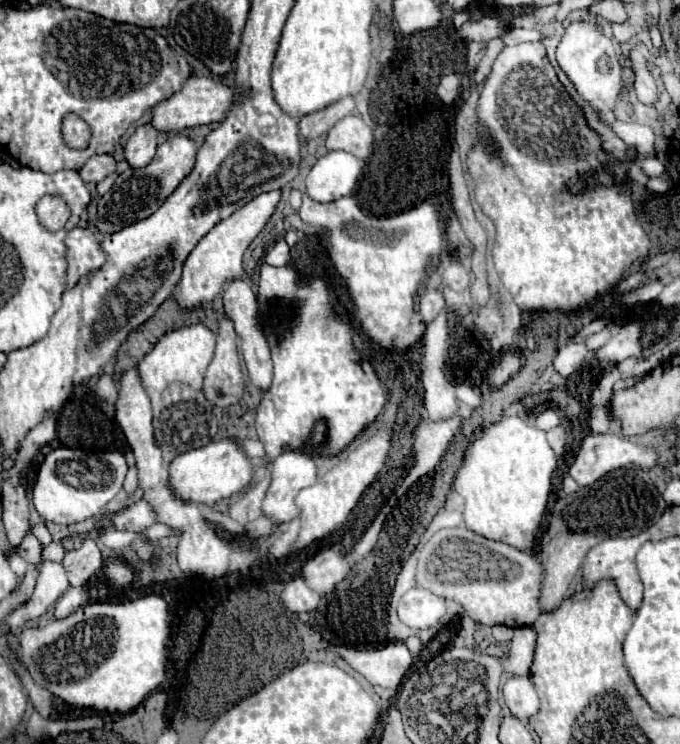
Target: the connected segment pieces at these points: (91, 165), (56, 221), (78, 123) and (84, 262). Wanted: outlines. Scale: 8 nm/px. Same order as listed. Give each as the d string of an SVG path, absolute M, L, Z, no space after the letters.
M95 155L79 169L79 175L85 183L99 183L113 171L115 171L115 159L111 155Z
M46 195L37 203L35 213L39 217L39 223L47 231L59 231L65 227L69 219L69 207L59 199L58 195Z
M67 115L63 121L63 137L69 147L83 149L89 143L89 127L83 123L83 119L75 119L75 115Z
M71 229L65 237L67 245L67 287L73 287L87 271L101 267L105 255L89 229Z

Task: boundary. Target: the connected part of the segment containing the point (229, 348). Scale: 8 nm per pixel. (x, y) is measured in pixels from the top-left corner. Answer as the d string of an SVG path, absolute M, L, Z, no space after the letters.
M229 317L219 321L215 355L205 373L205 397L217 407L229 407L243 397L243 373L237 357L237 333Z

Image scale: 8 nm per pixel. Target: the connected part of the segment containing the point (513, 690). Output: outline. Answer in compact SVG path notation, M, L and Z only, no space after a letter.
M511 677L503 685L503 697L507 707L517 719L529 719L539 711L539 697L529 677Z

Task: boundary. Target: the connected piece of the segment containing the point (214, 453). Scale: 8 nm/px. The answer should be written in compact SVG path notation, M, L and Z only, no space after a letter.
M227 439L227 441L217 441L209 443L207 447L191 449L183 455L177 455L169 463L169 489L185 503L205 503L213 505L221 499L227 499L241 489L245 489L253 479L253 465L251 461L239 451L237 443Z

